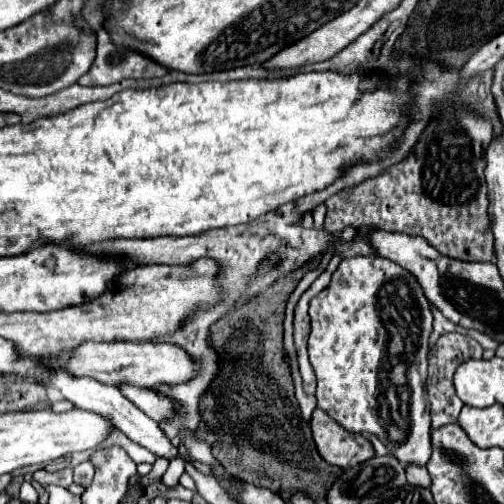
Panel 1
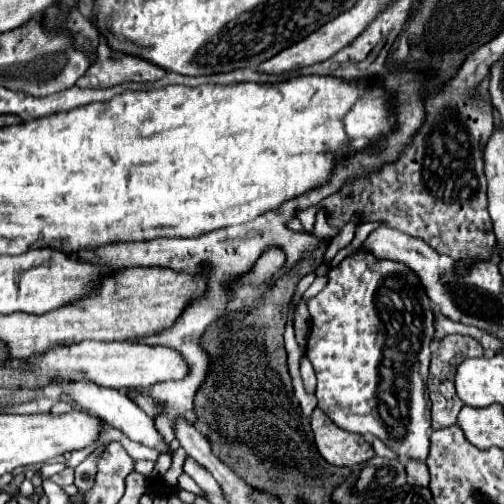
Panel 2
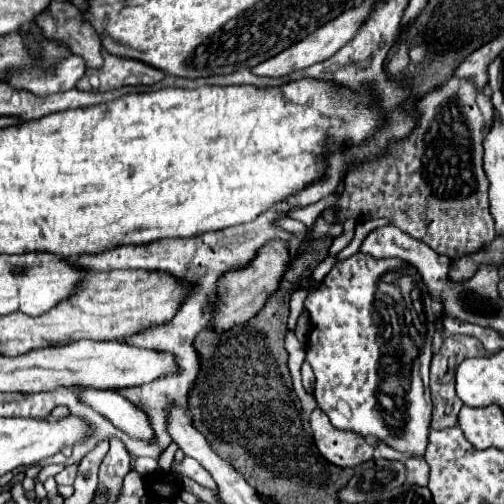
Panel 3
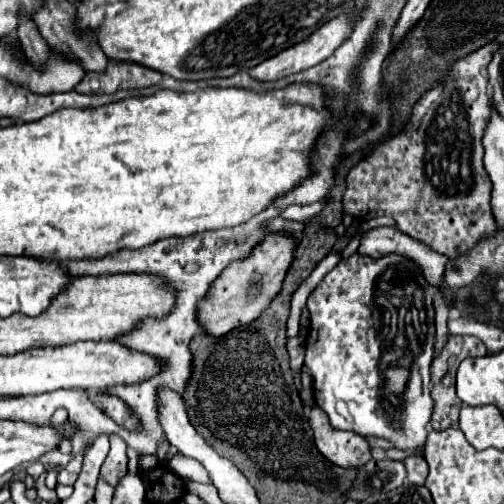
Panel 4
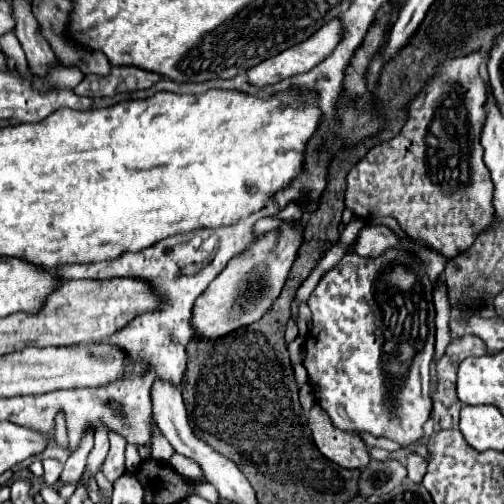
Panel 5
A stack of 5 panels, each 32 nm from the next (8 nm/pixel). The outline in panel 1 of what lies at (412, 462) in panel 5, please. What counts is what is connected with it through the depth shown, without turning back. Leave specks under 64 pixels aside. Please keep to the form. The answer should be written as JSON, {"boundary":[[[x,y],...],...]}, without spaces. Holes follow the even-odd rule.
{"boundary":[[[408,464],[406,466],[406,478],[412,486],[424,486],[430,488],[430,476],[426,466],[418,466],[418,464]]]}

